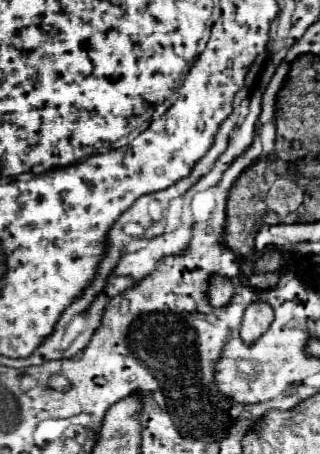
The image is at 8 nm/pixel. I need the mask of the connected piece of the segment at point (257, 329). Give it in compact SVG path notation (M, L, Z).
M262 301L252 303L244 313L244 321L242 321L242 329L240 329L242 341L246 345L256 343L272 321L274 321L274 313L268 303L262 303Z

